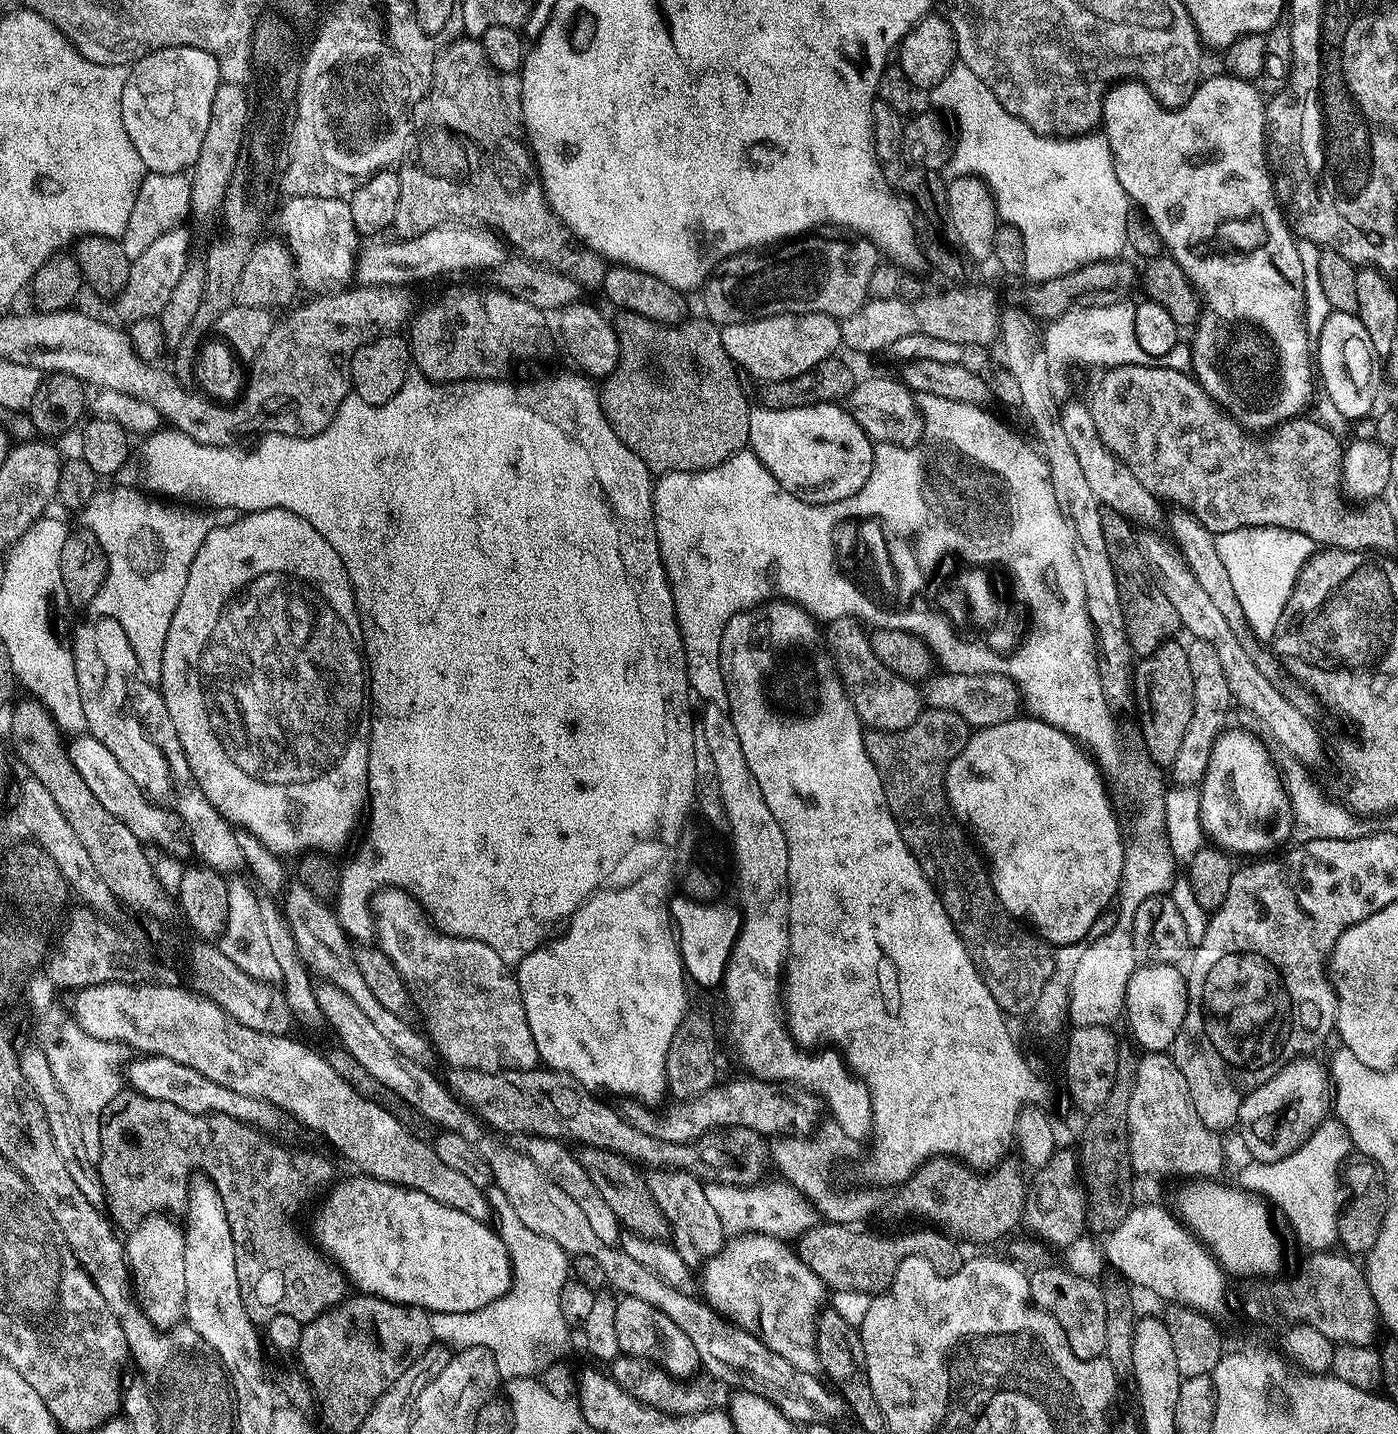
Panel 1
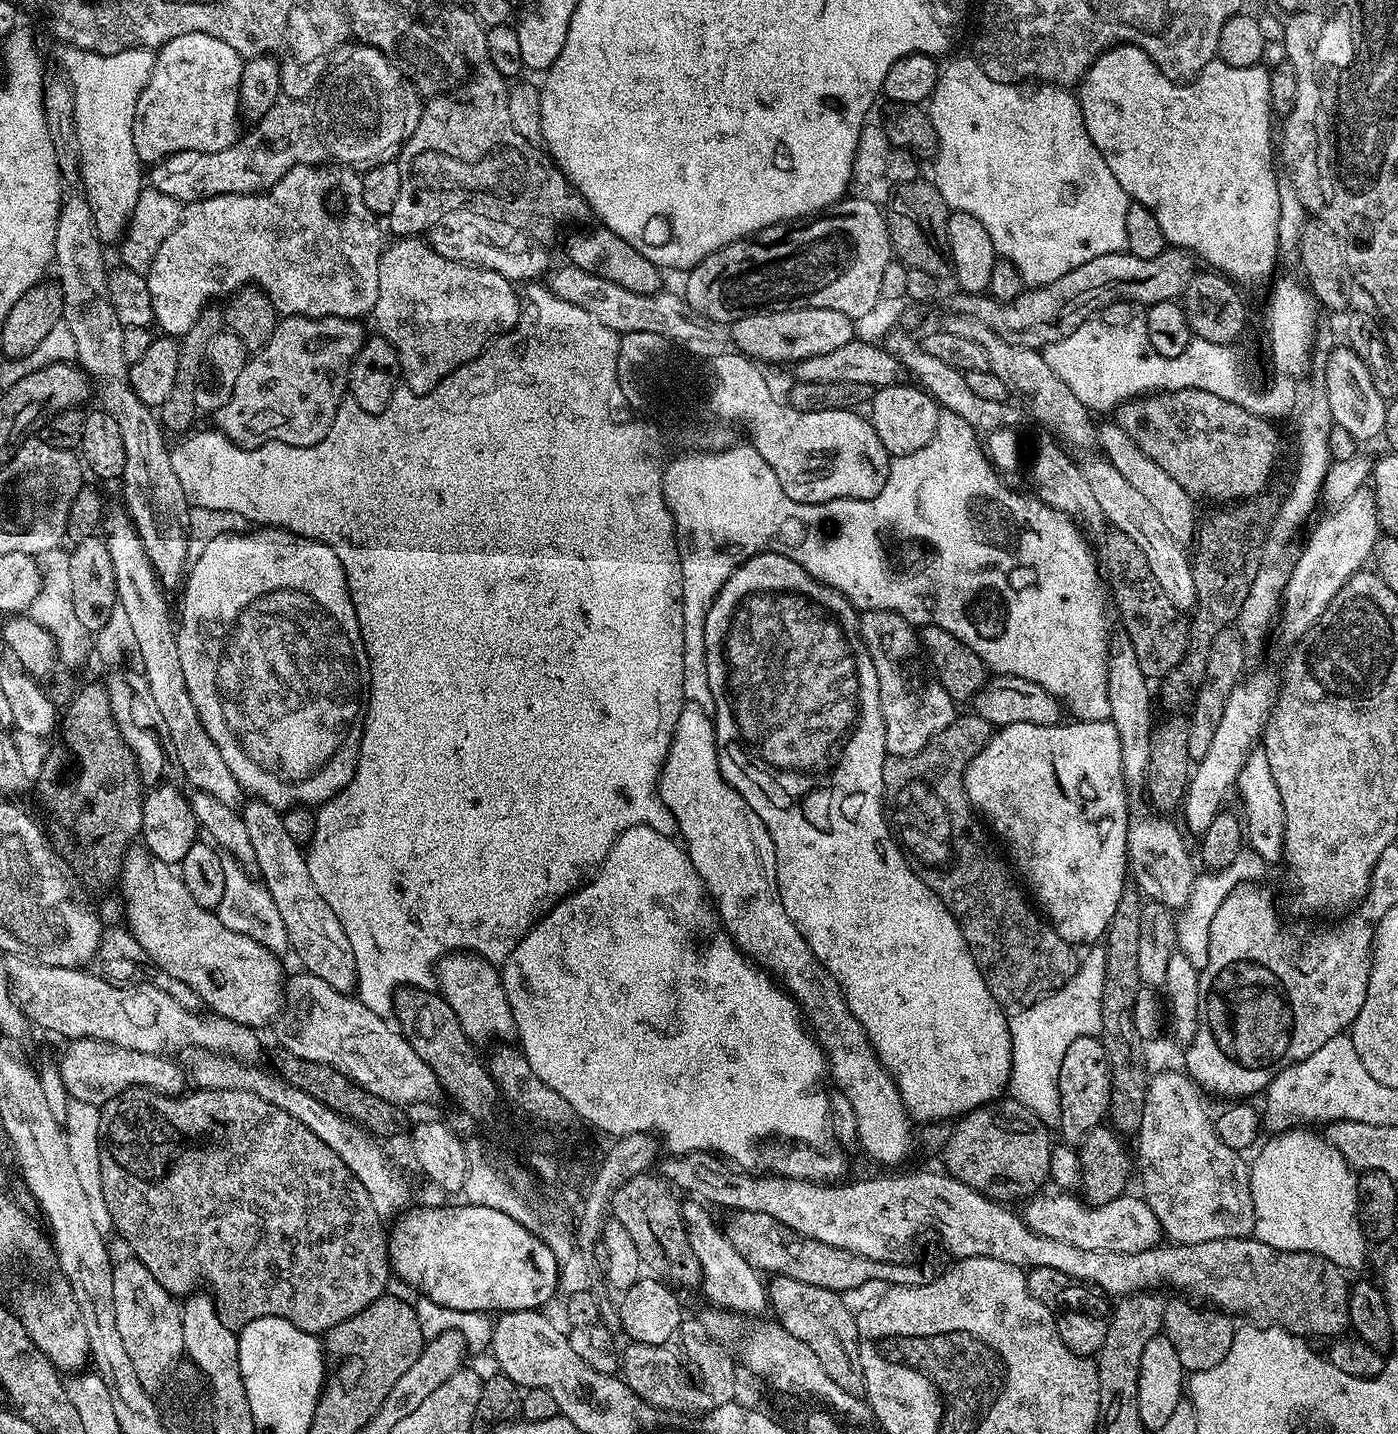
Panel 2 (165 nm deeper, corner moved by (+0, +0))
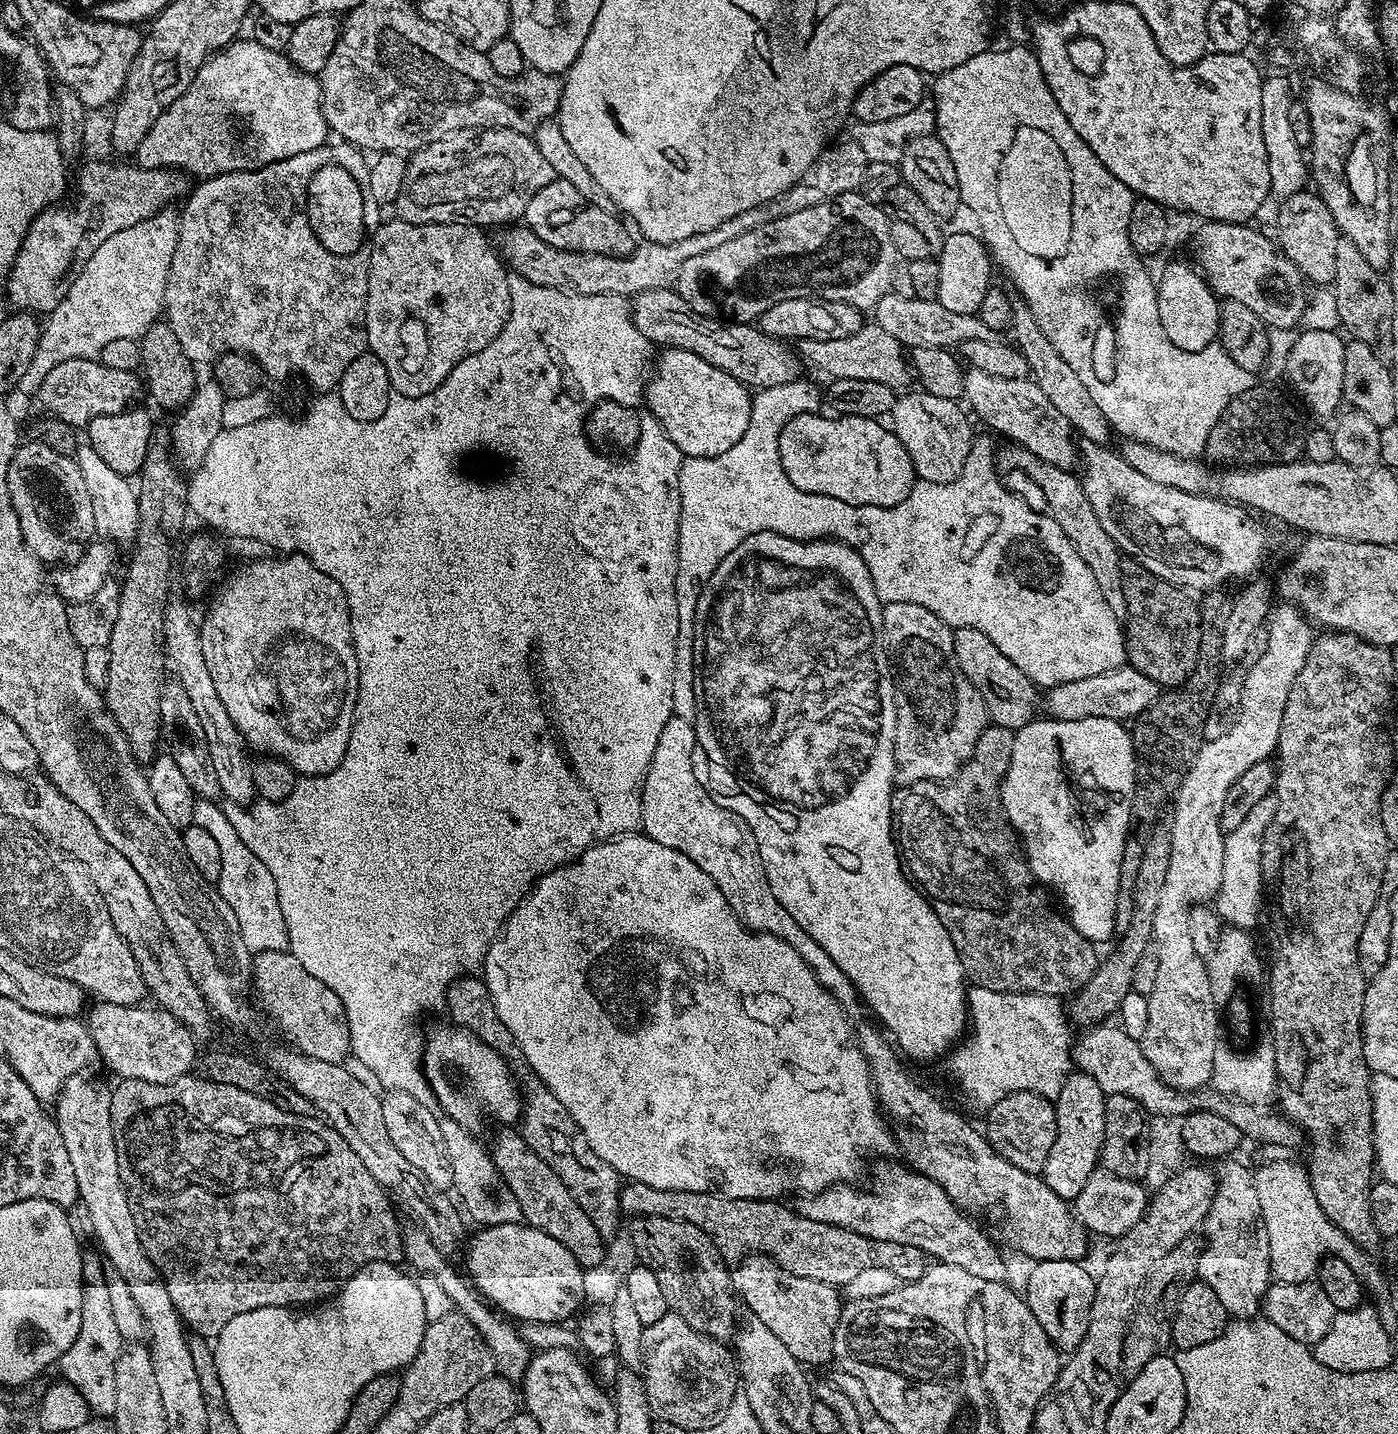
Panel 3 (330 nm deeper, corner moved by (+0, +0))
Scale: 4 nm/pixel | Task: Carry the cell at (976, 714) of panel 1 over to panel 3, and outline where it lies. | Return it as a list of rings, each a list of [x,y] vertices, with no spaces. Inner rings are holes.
[[[1125,666],[1094,674],[1094,678],[1078,678],[1078,682],[1062,682],[1047,689],[1042,696],[1042,708],[1053,720],[1078,718],[1110,718],[1121,722],[1135,721],[1151,706],[1158,695],[1158,686],[1137,668]]]

